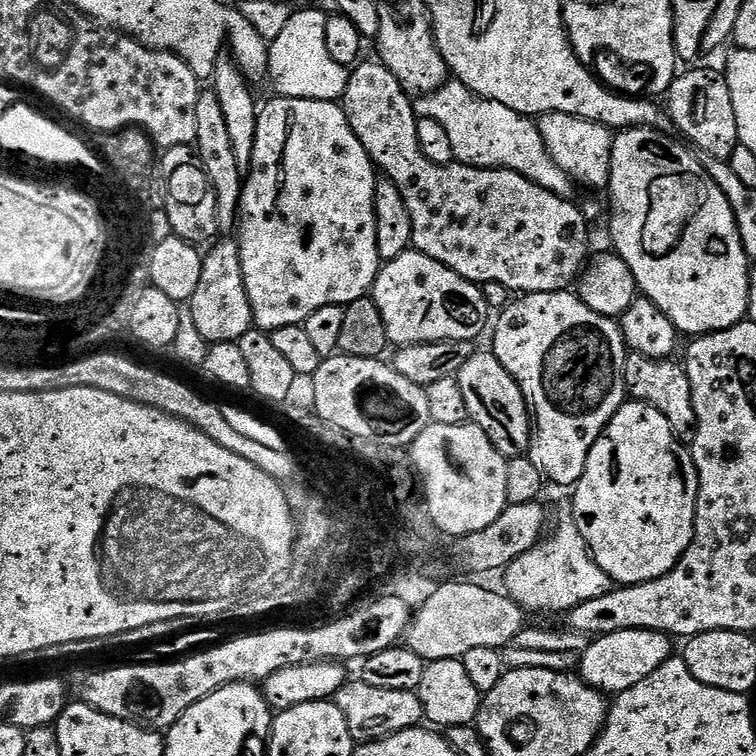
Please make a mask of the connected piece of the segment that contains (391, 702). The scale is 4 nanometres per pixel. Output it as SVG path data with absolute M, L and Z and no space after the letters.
M359 678L349 679L336 691L334 703L342 710L346 726L350 726L353 741L369 744L387 736L398 734L402 730L421 727L424 720L424 707L419 691L385 690L379 686L370 686L370 682Z

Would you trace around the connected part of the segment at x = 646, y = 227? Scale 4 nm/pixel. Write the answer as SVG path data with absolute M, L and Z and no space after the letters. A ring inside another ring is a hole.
M626 128L615 133L612 142L612 153L609 158L609 178L606 187L608 200L612 203L612 244L611 247L622 262L629 267L630 274L636 280L637 289L674 322L677 333L688 335L688 338L706 336L710 332L721 332L730 326L741 323L748 314L748 274L750 261L746 250L740 241L736 229L736 219L728 200L720 193L719 188L713 186L703 175L695 176L692 168L684 164L680 157L680 148L672 140L663 136L663 131L654 128Z

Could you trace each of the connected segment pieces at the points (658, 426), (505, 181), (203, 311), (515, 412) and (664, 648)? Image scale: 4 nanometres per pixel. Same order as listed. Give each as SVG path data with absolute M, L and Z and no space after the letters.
M629 399L614 414L614 418L604 427L604 433L594 442L590 454L586 458L586 470L582 478L574 485L572 496L572 516L570 522L578 530L578 534L586 542L588 552L594 558L594 562L617 585L631 586L650 582L654 578L662 578L671 568L680 561L682 554L690 546L694 534L694 518L696 517L696 499L698 498L698 474L692 461L691 451L681 441L676 439L672 432L670 422L654 410L654 406L644 404L641 400Z
M357 63L349 71L342 107L354 134L358 134L358 142L362 142L372 163L386 179L398 186L398 194L402 194L402 202L406 202L406 210L410 210L412 248L442 262L442 266L454 270L471 284L502 282L512 294L571 289L590 256L588 224L583 214L569 199L556 196L505 168L430 162L430 158L422 154L422 146L418 146L418 117L413 97L405 92L386 65L364 63Z
M220 238L207 251L203 253L202 279L198 281L198 290L194 290L190 301L194 323L198 333L202 334L202 338L207 340L209 345L222 342L235 344L240 341L242 334L253 331L254 328L250 298L246 294L242 278L240 246L235 239Z
M478 350L462 366L458 377L462 386L462 394L466 397L466 410L471 423L478 425L494 442L494 446L503 456L509 458L523 456L532 446L534 421L528 411L528 403L518 386L518 382L498 362L495 352Z
M645 628L618 630L614 634L597 636L578 656L578 675L589 687L605 694L619 694L638 686L642 678L650 678L662 662L673 659L673 637Z

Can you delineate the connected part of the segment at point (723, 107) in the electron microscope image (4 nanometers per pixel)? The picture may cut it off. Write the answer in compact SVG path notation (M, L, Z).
M696 68L693 72L684 72L681 71L679 75L677 75L676 79L673 80L672 85L668 87L668 91L666 93L666 99L668 99L668 108L666 104L666 112L672 115L672 120L676 123L676 128L681 132L682 135L685 136L686 139L689 140L690 143L693 144L694 147L697 148L698 151L701 152L704 156L709 156L707 159L712 162L724 162L727 161L728 157L731 156L732 151L738 147L738 122L734 118L734 102L730 102L730 86L728 85L727 79L723 75L720 76L716 72L711 72L708 68Z

